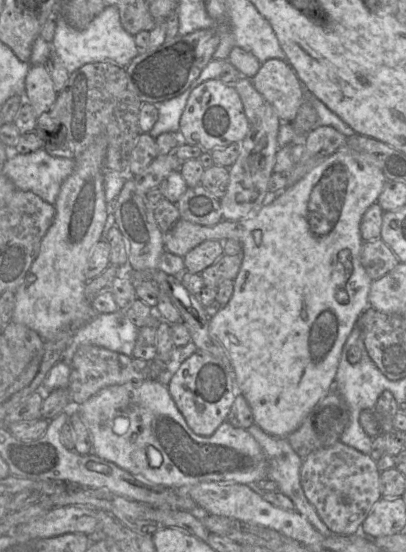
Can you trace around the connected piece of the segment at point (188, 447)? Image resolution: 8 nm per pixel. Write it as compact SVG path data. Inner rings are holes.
M146 378L140 385L126 383L101 389L77 406L93 443L93 453L116 464L135 478L170 489L180 489L200 482L236 482L249 485L267 479L268 459L256 439L246 430L223 422L211 436L197 435L179 411L168 387Z

